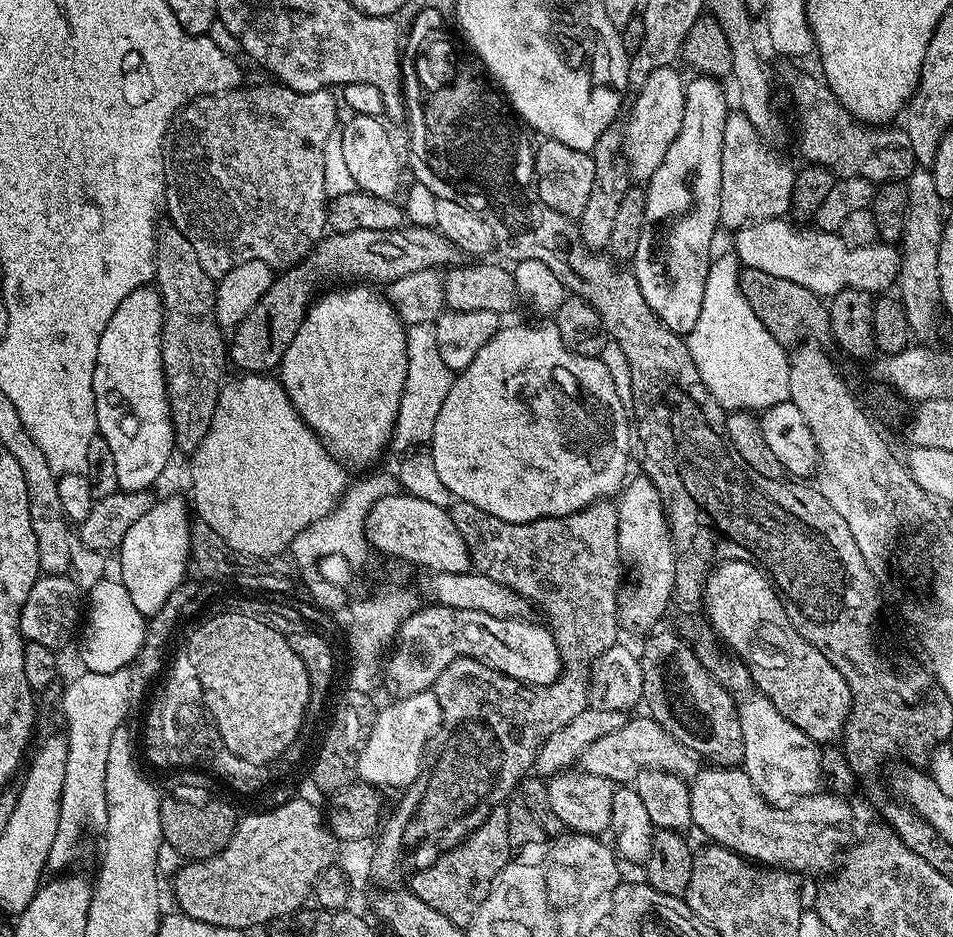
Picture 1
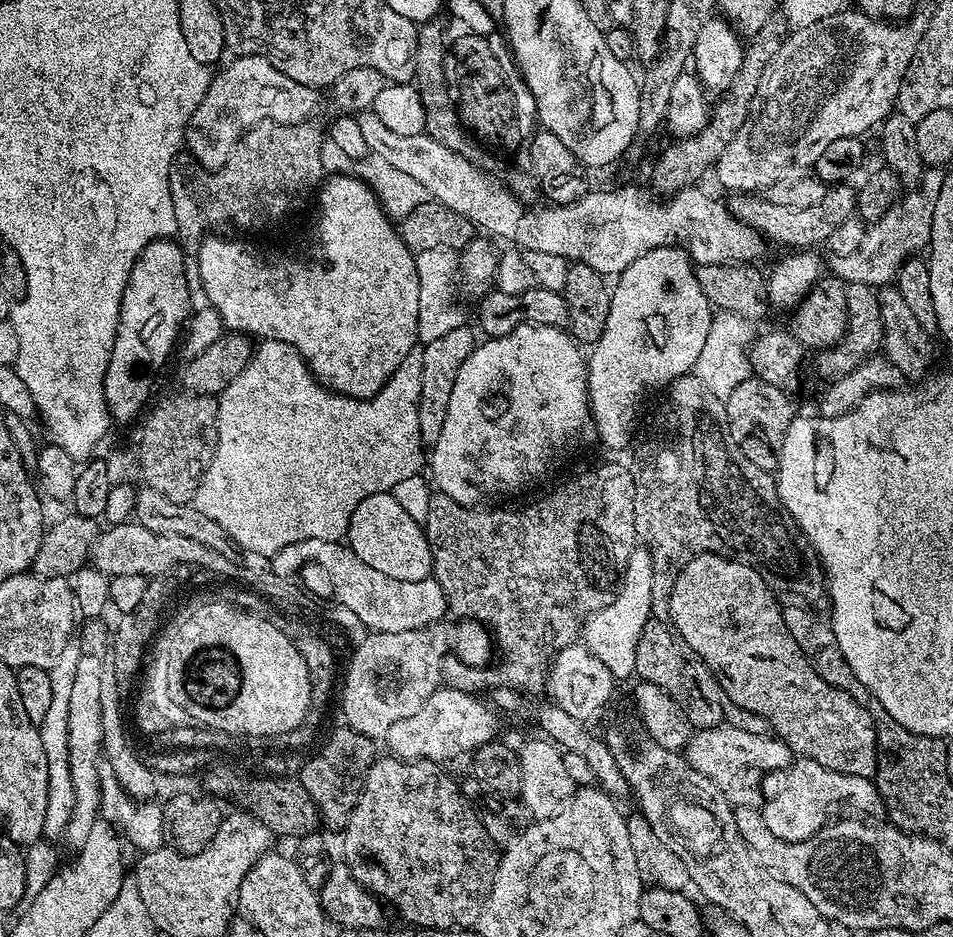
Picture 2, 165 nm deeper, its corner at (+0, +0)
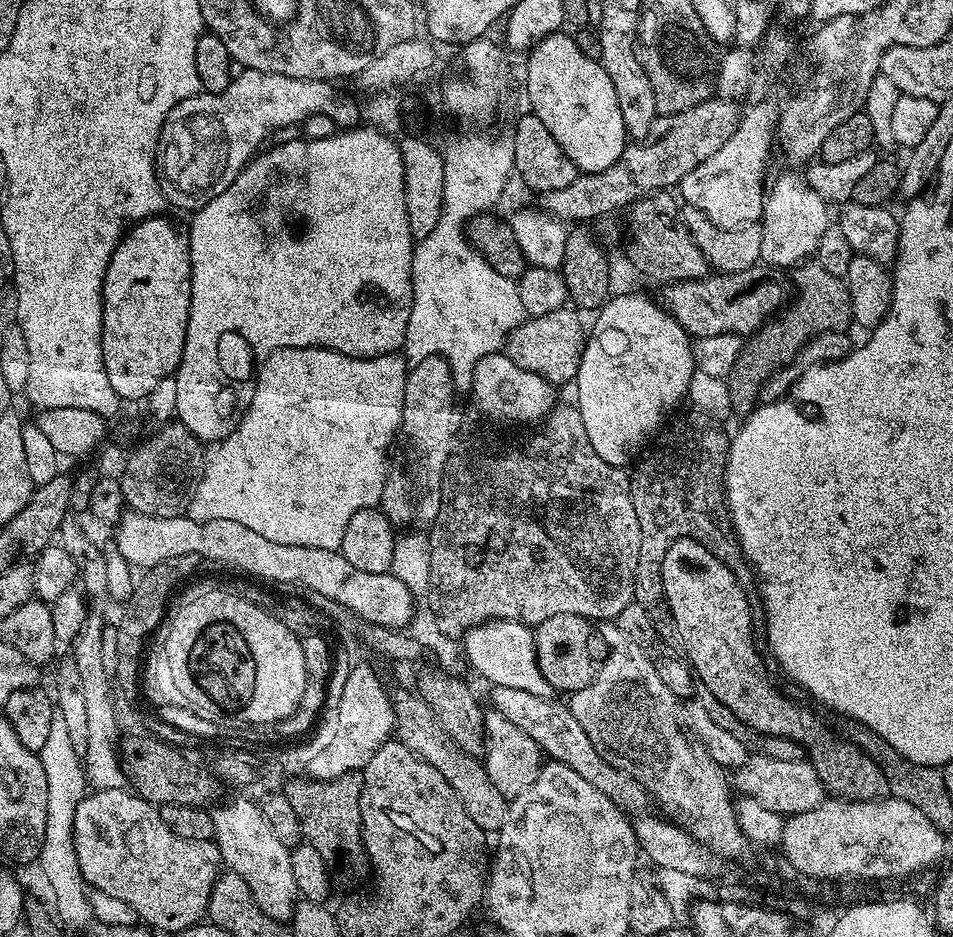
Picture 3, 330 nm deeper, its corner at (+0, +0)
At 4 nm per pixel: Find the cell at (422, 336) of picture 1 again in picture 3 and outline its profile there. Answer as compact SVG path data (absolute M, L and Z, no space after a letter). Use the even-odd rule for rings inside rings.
M283 348L270 353L262 361L260 370L256 374L254 381L256 389L252 392L252 400L250 396L247 401L244 417L240 420L239 426L225 440L207 449L204 473L200 476L200 484L192 496L192 505L189 506L187 515L198 521L242 522L242 526L255 530L257 534L262 534L262 538L268 538L270 542L276 542L282 546L306 546L331 552L340 550L350 518L354 518L358 510L374 508L380 503L380 495L388 477L390 449L397 439L402 422L402 406L409 367L409 361L400 352L391 352L378 358L354 358L329 348Z

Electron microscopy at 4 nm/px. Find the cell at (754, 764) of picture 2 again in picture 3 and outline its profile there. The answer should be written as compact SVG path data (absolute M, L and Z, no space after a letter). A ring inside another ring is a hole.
M752 754L749 755L745 764L739 765L731 773L730 780L735 791L737 793L740 791L741 797L754 798L758 802L762 802L762 806L766 806L766 810L779 812L785 818L797 816L806 810L814 810L826 798L824 787L814 766L804 758L798 761L782 761Z

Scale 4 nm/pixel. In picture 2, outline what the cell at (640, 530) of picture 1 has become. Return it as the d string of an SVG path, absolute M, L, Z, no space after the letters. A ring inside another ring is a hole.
M633 547L628 555L624 579L620 586L620 592L602 610L598 610L593 616L589 616L582 629L582 643L588 648L590 654L598 658L617 681L622 682L636 671L634 654L638 646L638 638L642 636L642 630L646 622L653 619L651 612L651 556L647 547Z

